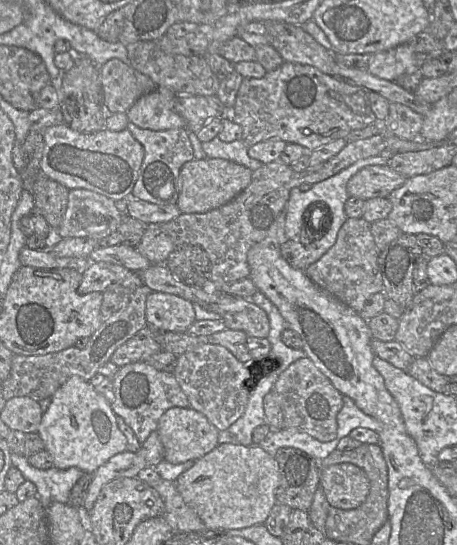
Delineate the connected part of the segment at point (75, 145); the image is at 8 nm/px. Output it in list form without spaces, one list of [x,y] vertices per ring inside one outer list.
[[[63,124],[44,130],[44,148],[40,167],[45,177],[72,189],[87,189],[113,201],[131,198],[144,157],[143,146],[126,128],[115,132],[106,128],[80,133]]]

